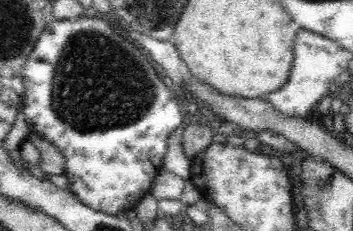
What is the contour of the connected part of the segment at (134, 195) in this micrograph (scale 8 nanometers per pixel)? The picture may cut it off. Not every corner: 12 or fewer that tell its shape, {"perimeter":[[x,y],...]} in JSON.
{"perimeter":[[109,19],[53,20],[21,67],[70,191],[119,215],[183,123]]}

